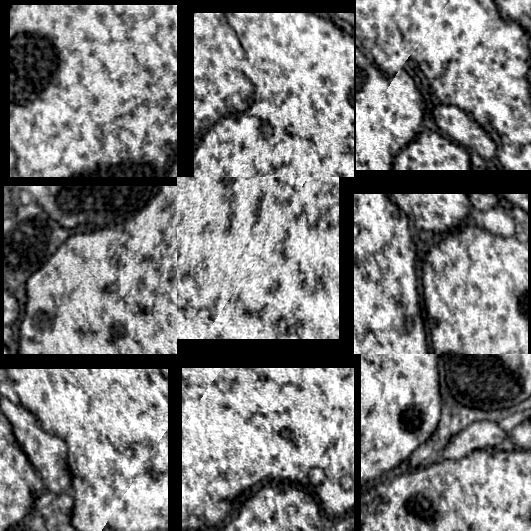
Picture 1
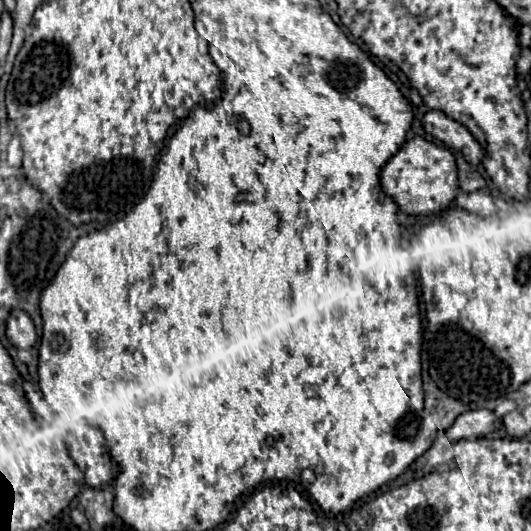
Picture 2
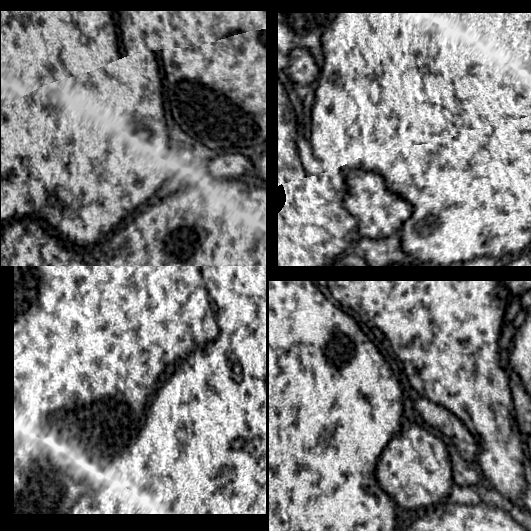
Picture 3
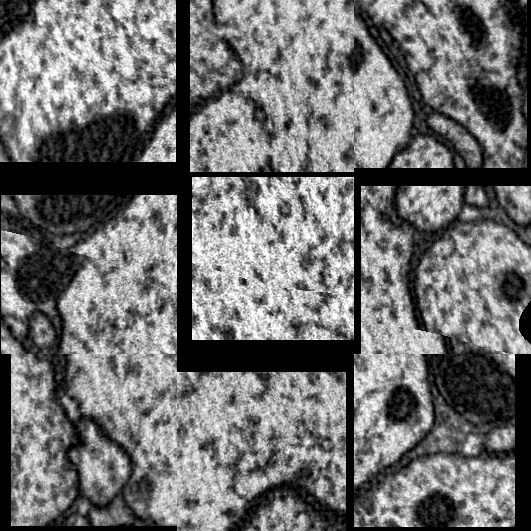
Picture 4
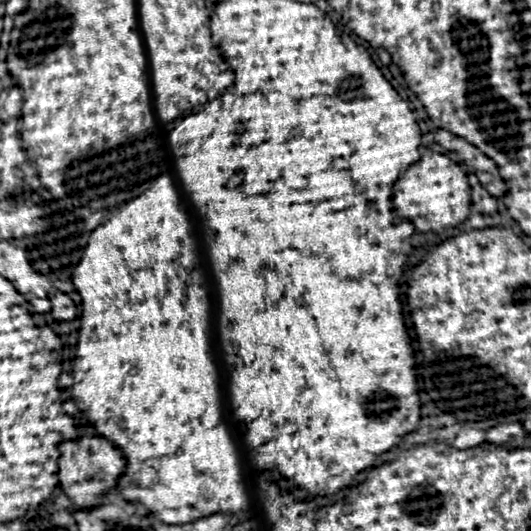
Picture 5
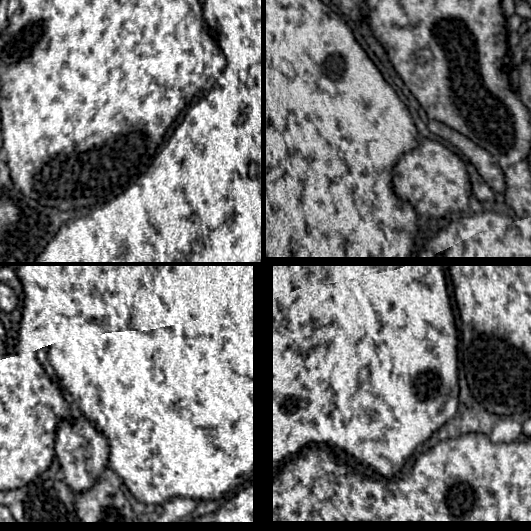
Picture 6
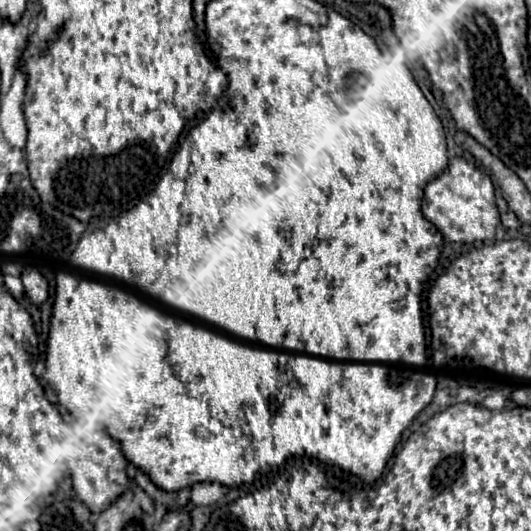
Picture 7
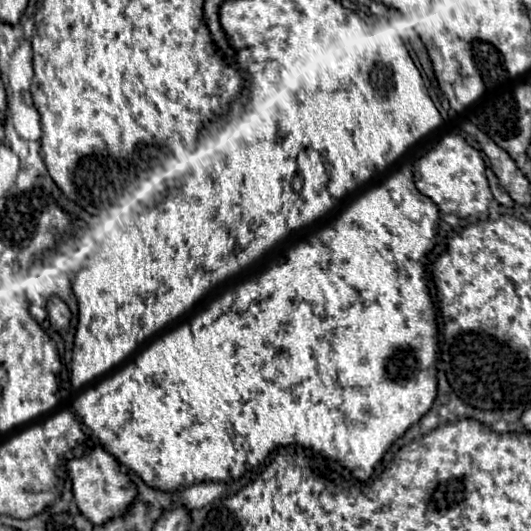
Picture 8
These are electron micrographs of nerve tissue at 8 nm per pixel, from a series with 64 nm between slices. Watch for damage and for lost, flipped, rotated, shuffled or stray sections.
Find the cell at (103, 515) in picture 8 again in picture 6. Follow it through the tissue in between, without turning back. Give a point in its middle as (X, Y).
(82, 452)

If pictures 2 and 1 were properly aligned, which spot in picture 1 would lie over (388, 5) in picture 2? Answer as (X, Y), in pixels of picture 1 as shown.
(391, 15)

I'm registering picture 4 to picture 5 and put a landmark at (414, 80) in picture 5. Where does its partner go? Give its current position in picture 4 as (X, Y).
(413, 57)

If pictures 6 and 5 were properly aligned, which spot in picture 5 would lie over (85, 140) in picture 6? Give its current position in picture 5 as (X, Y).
(116, 131)

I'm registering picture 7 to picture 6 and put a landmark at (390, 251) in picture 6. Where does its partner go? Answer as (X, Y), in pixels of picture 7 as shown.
(406, 268)

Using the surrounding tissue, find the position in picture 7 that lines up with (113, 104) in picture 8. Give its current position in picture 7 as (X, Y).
(106, 106)

